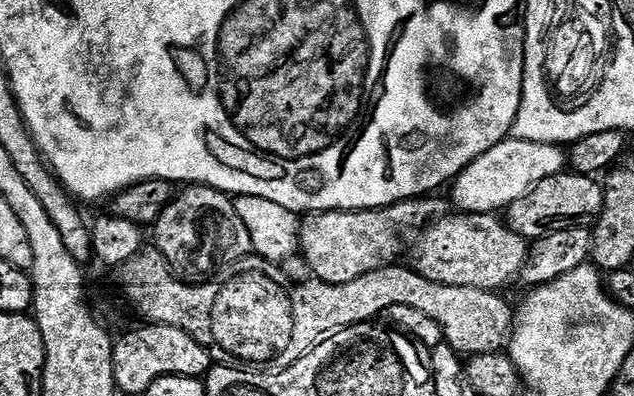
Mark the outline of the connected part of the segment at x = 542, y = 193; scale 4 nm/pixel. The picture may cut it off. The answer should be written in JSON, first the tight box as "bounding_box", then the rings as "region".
{"bounding_box":[507,172,605,240],"region":[[[562,172],[535,184],[527,196],[519,196],[507,208],[507,225],[526,240],[540,240],[563,228],[592,227],[601,214],[605,188],[596,177],[576,172]]]}

